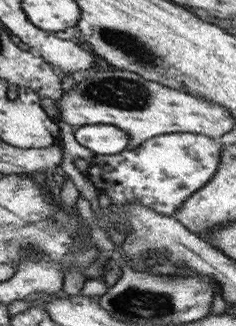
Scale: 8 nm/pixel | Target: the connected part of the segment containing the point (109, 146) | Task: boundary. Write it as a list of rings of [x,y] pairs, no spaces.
[[[110,124],[79,126],[74,130],[74,140],[94,155],[118,154],[127,148],[128,139],[124,130]]]

